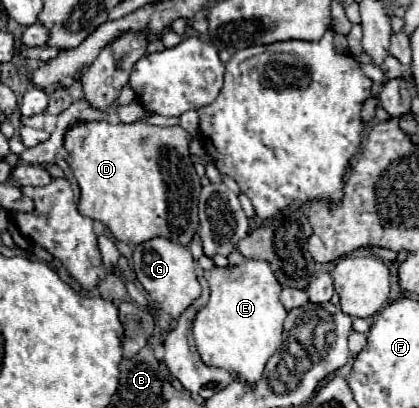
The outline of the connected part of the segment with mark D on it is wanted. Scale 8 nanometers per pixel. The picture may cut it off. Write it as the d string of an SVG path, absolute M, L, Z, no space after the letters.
M77 121L73 123L67 131L65 131L65 151L69 155L69 165L71 165L71 171L79 183L79 189L81 189L81 199L79 199L79 211L85 215L85 217L91 217L91 219L99 219L111 233L117 241L123 241L123 243L129 243L129 245L137 245L137 243L143 243L143 241L149 241L151 237L169 237L171 241L177 241L181 245L189 245L193 233L197 231L199 227L199 219L197 219L197 199L199 199L199 191L201 191L201 181L199 181L199 175L195 173L193 169L193 161L189 157L189 149L187 149L187 143L189 143L191 135L183 129L183 127L157 127L157 125L149 125L149 123L143 123L143 121L135 121L135 123L109 123L109 121Z

